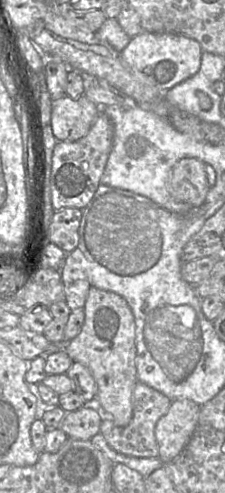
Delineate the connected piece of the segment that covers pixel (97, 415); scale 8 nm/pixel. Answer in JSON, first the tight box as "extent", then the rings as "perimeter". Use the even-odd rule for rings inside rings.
{"extent":[59,404,102,440],"perimeter":[[[86,404],[77,410],[66,412],[59,429],[69,437],[91,440],[99,433],[102,420],[102,411],[95,404]]]}

